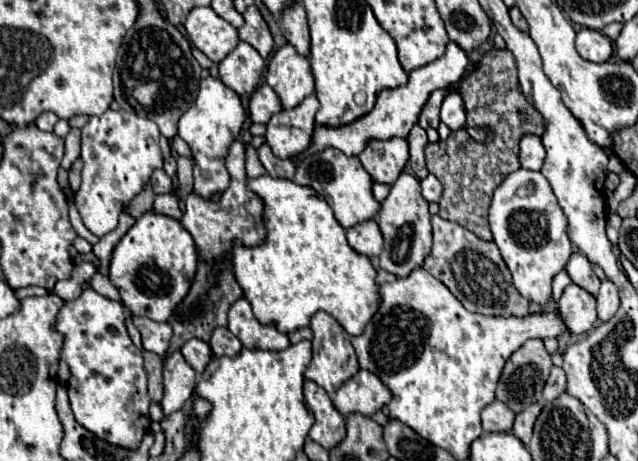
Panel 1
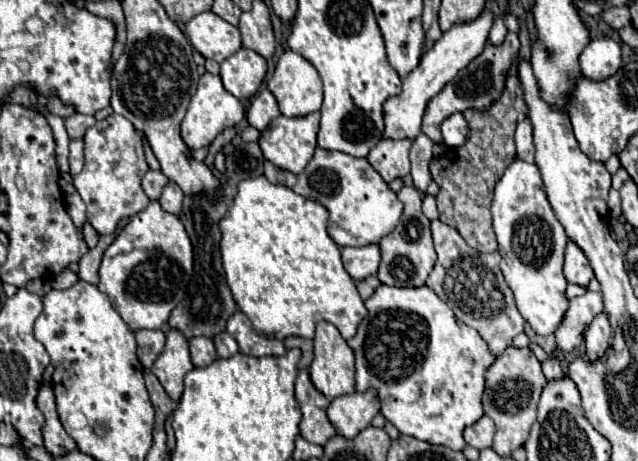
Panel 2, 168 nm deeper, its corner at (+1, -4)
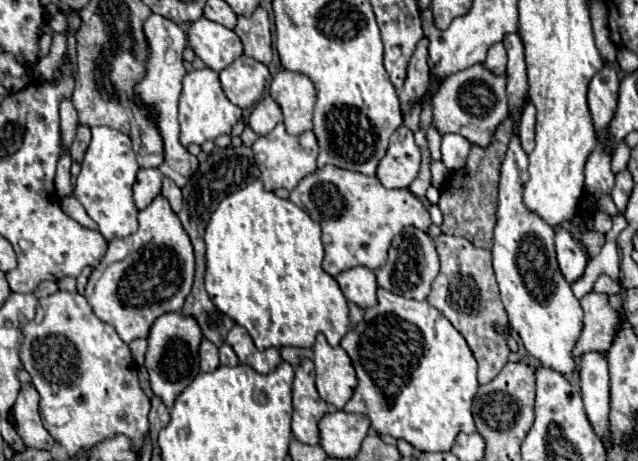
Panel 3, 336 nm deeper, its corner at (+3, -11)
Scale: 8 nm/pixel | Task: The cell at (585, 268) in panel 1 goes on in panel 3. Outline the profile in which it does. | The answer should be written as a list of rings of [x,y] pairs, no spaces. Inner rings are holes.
[[[564,228],[556,230],[556,252],[558,252],[558,264],[568,284],[576,282],[588,264],[588,256],[582,250],[582,246],[572,238],[572,234]]]

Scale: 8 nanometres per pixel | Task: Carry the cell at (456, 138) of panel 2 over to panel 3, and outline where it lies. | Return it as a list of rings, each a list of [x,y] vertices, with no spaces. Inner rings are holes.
[[[444,134],[442,136],[442,162],[444,162],[444,166],[448,170],[464,168],[470,146],[472,144],[460,134]]]

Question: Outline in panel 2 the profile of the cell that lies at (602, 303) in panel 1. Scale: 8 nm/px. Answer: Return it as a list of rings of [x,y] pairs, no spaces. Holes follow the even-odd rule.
[[[606,313],[598,315],[592,321],[592,325],[586,329],[586,333],[584,333],[584,343],[586,343],[584,345],[584,355],[590,363],[598,361],[606,353],[606,349],[610,347],[610,333],[612,333],[612,329],[608,325],[608,315]]]

